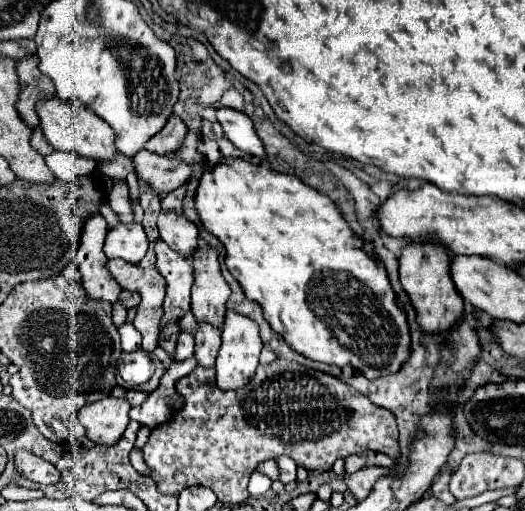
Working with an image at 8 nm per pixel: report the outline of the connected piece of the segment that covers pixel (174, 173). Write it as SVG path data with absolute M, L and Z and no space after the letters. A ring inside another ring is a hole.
M140 151L132 159L136 163L136 175L150 183L150 187L158 193L174 191L192 175L192 167L178 157L162 157L150 151Z

